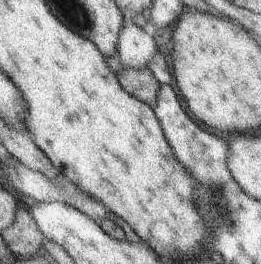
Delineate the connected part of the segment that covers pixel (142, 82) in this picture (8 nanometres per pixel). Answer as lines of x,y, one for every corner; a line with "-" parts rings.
123,67
117,74
120,86
137,101
147,104
151,109
155,107
162,86
154,78
148,67
131,69

